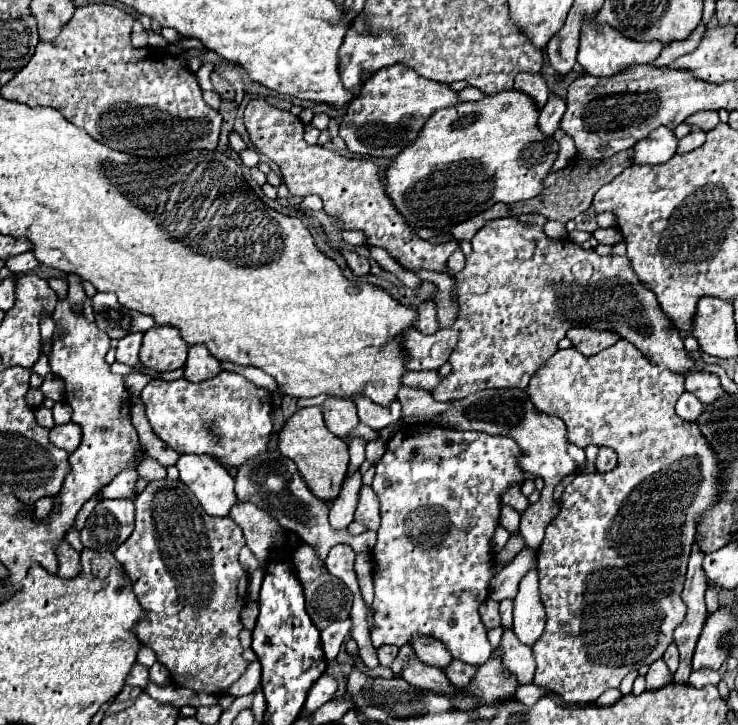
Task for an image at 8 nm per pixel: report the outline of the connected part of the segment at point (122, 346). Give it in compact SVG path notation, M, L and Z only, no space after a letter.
M133 333L133 335L127 335L119 341L117 345L117 361L119 363L125 363L129 367L133 367L135 371L139 373L145 373L145 375L157 375L153 369L145 367L141 361L139 361L139 347L141 347L141 339L143 335L141 333Z

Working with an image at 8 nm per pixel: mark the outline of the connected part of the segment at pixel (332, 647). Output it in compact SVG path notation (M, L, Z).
M341 621L331 623L327 629L321 631L321 641L323 641L323 651L327 661L335 661L339 649L341 649Z

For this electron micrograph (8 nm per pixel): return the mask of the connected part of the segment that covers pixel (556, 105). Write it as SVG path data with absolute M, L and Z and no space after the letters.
M551 91L549 101L545 103L545 107L543 107L541 113L539 113L537 127L539 127L545 135L553 137L553 133L555 133L557 127L559 127L559 121L561 121L561 117L563 117L563 113L565 113L565 99L563 99L561 95L557 95L555 91Z

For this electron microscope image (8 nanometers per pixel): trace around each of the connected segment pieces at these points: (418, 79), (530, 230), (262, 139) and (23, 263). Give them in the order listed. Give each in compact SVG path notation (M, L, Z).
M395 63L377 71L373 79L363 85L361 95L357 95L347 107L347 113L339 125L339 137L351 153L393 159L417 137L419 129L433 115L433 111L457 103L457 93L449 85L425 79L411 67Z
M515 217L489 221L475 233L471 245L473 251L465 257L465 269L455 275L453 299L459 311L451 327L459 331L459 337L449 355L451 373L431 391L437 401L461 399L481 389L527 389L531 375L559 349L559 341L571 327L617 331L653 363L669 367L675 373L683 373L695 365L683 347L683 339L671 329L671 323L665 321L655 295L637 279L627 257L601 257L593 249L585 251L569 239L551 239L543 233L543 227L525 225Z
M265 99L249 101L245 107L245 127L253 145L279 165L283 183L291 195L307 197L317 193L323 199L327 215L339 217L343 229L347 231L363 231L367 247L385 249L405 271L429 269L447 273L447 259L459 247L459 243L451 241L445 245L433 245L429 241L421 241L405 223L405 219L401 219L401 215L393 209L393 203L389 203L385 187L377 175L377 165L373 161L347 159L337 151L305 143L303 123L299 117L269 105Z
M27 251L27 253L23 253L23 255L17 255L17 257L7 259L5 265L7 265L15 275L23 275L23 273L33 271L33 269L39 265L39 261L35 259L35 255L33 255L31 251Z

